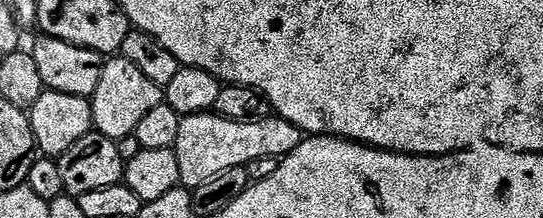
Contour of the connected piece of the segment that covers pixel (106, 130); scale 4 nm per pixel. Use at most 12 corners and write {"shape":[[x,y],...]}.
{"shape":[[128,58],[102,65],[90,100],[93,131],[130,140],[164,102]]}

